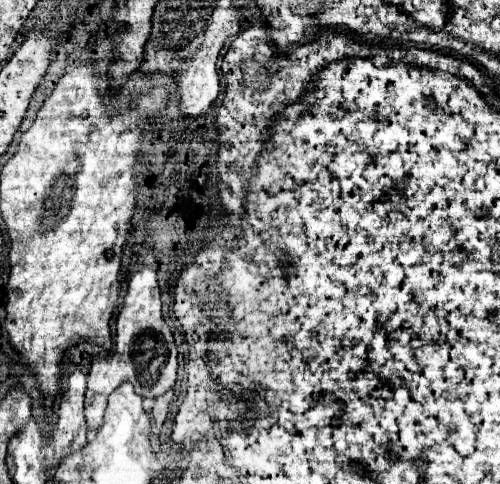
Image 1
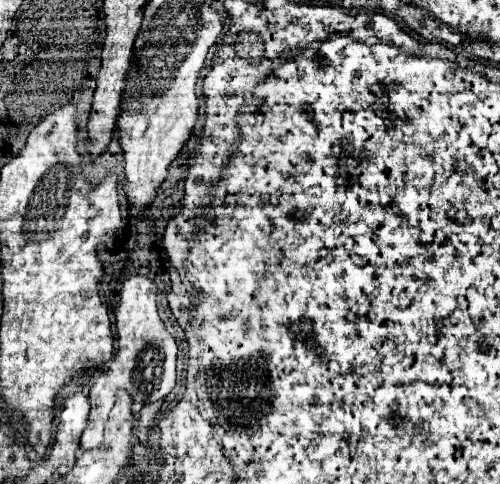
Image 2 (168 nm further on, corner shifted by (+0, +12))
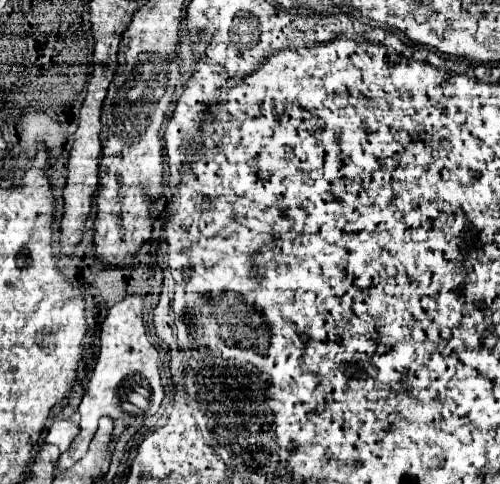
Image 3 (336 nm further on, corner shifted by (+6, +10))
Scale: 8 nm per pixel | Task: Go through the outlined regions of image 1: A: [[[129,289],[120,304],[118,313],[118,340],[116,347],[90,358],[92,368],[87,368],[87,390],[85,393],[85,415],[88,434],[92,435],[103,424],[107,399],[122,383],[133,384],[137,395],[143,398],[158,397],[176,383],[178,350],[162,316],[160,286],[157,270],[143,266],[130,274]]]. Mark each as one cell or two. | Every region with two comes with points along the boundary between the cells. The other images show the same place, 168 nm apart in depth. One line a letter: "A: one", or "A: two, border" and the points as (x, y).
A: one

